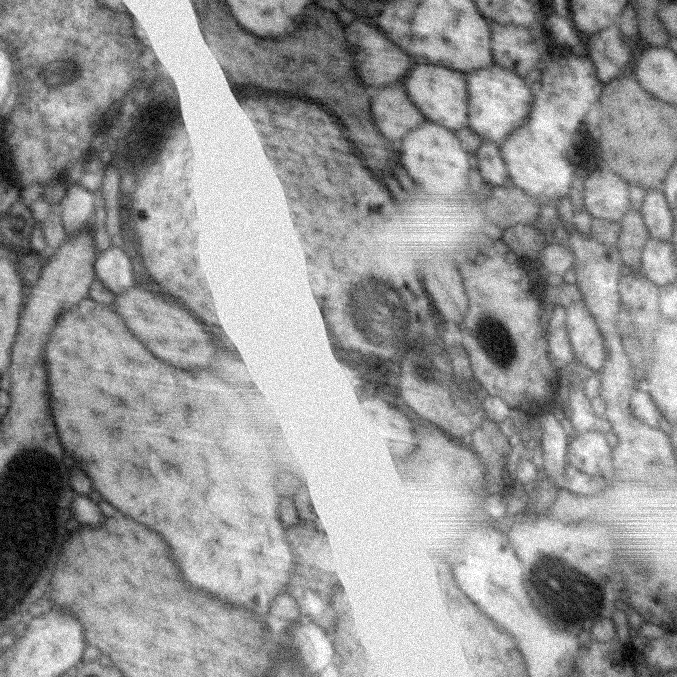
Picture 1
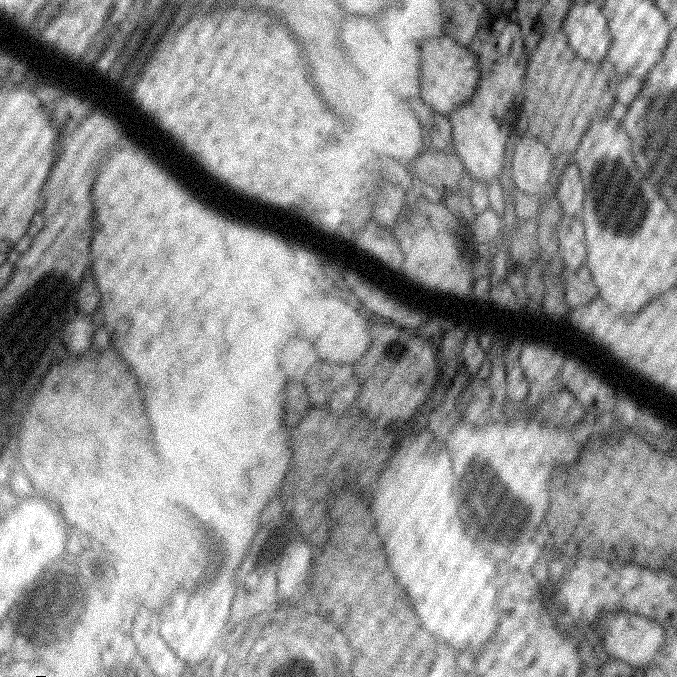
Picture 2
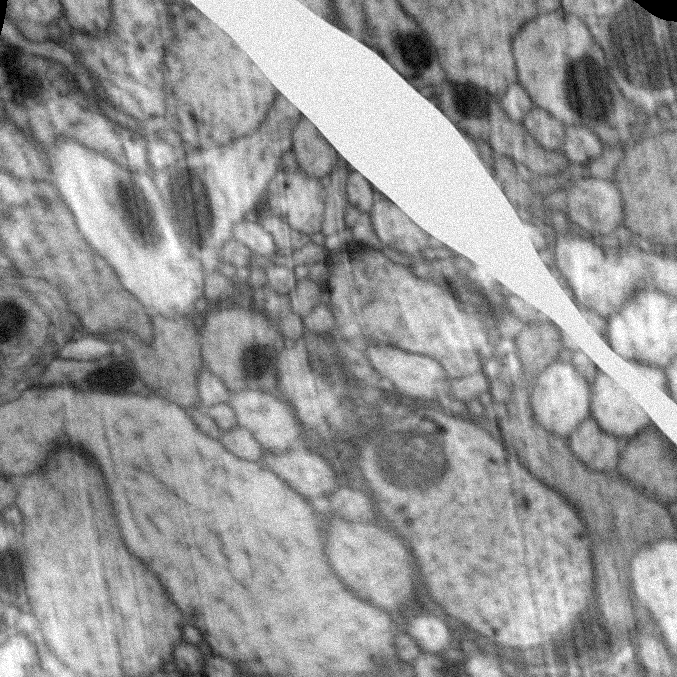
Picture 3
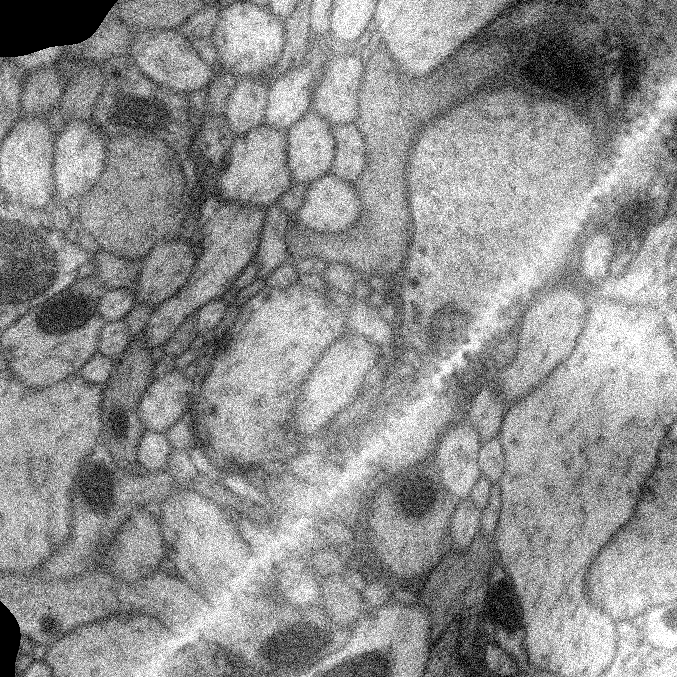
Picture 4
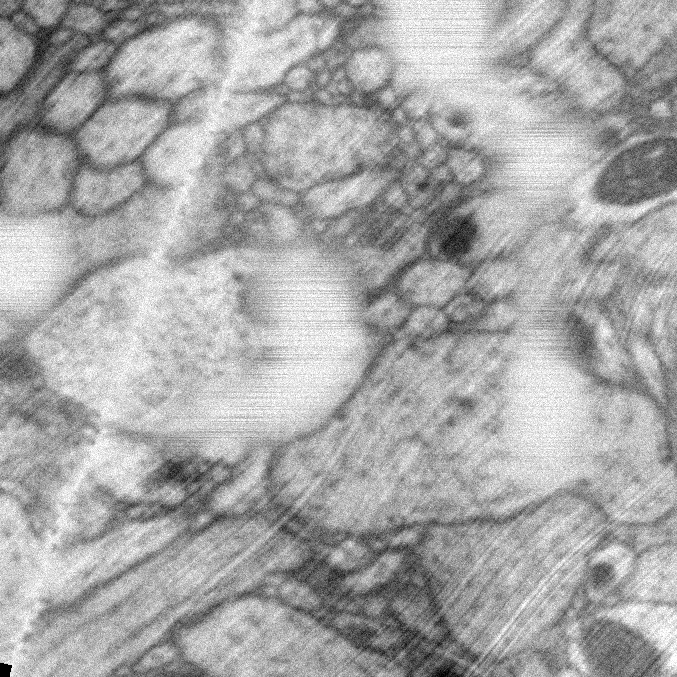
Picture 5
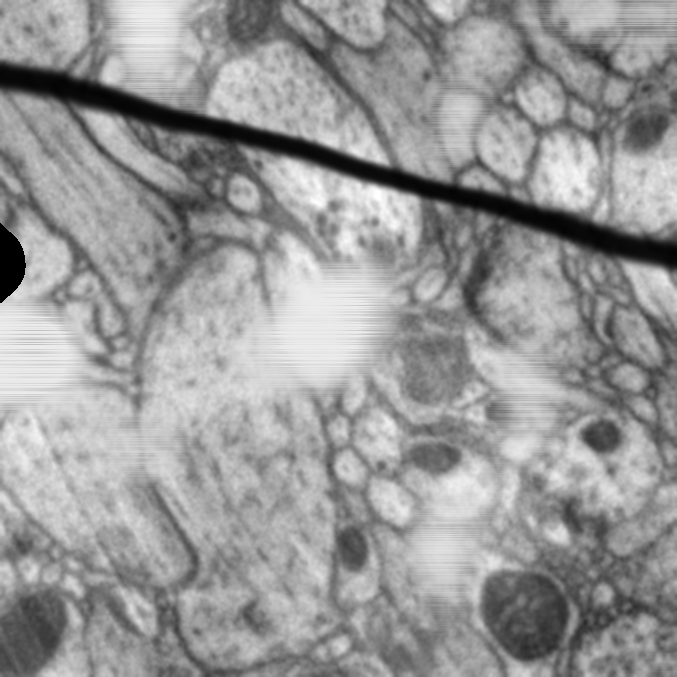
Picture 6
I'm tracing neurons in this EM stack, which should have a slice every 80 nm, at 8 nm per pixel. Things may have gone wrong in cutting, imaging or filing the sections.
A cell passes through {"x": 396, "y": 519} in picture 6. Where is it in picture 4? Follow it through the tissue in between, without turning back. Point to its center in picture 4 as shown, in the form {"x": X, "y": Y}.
{"x": 465, "y": 523}

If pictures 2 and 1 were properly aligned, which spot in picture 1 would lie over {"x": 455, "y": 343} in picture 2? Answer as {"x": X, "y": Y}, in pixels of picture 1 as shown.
{"x": 504, "y": 454}

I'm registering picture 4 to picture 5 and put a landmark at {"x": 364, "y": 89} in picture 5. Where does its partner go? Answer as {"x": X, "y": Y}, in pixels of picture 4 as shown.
{"x": 177, "y": 403}

